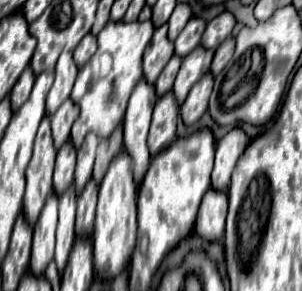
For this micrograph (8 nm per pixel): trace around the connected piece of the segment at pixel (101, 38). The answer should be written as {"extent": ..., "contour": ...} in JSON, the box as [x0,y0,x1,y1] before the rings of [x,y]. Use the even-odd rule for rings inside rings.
{"extent":[72,22,154,150],"contour":[[[108,22],[104,30],[98,34],[98,52],[92,62],[88,62],[84,68],[80,68],[72,100],[80,108],[80,114],[72,126],[72,144],[78,150],[84,142],[88,132],[94,132],[100,138],[108,138],[124,120],[124,112],[128,106],[128,98],[134,90],[134,86],[144,78],[142,74],[142,56],[146,46],[152,40],[154,26],[152,22]],[[108,54],[108,56],[106,56]],[[102,58],[110,60],[110,66],[102,66]]]}

